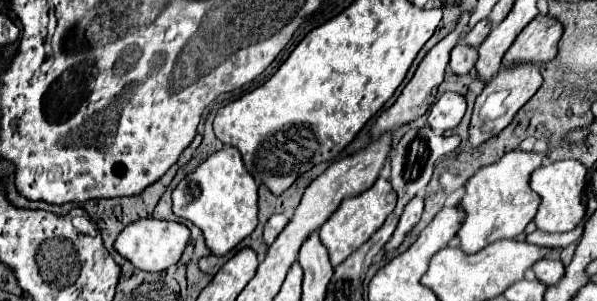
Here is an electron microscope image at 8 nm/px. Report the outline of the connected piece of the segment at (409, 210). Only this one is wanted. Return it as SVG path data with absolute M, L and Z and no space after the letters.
M415 195L415 197L405 205L403 215L401 215L401 219L399 219L399 225L397 225L393 237L389 239L389 243L385 245L385 251L393 251L393 249L397 249L397 247L401 245L405 233L419 221L421 211L423 211L423 195Z

